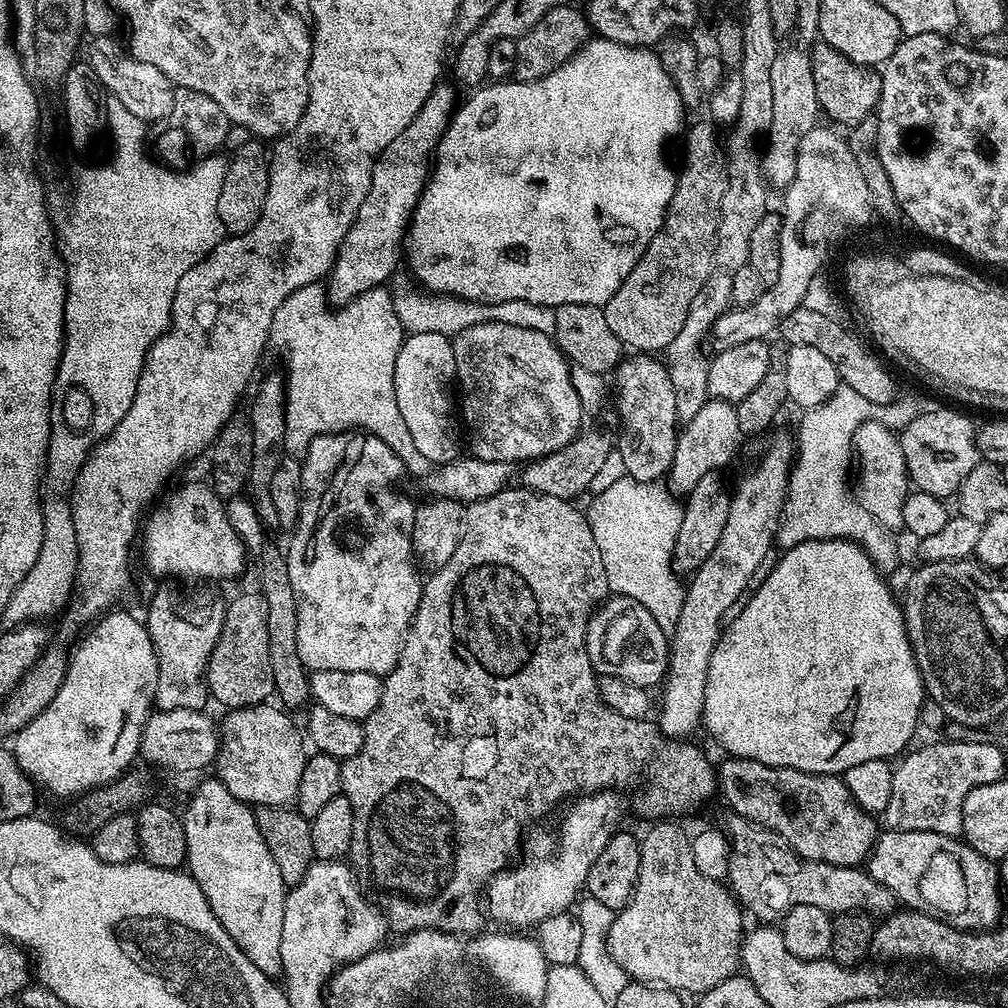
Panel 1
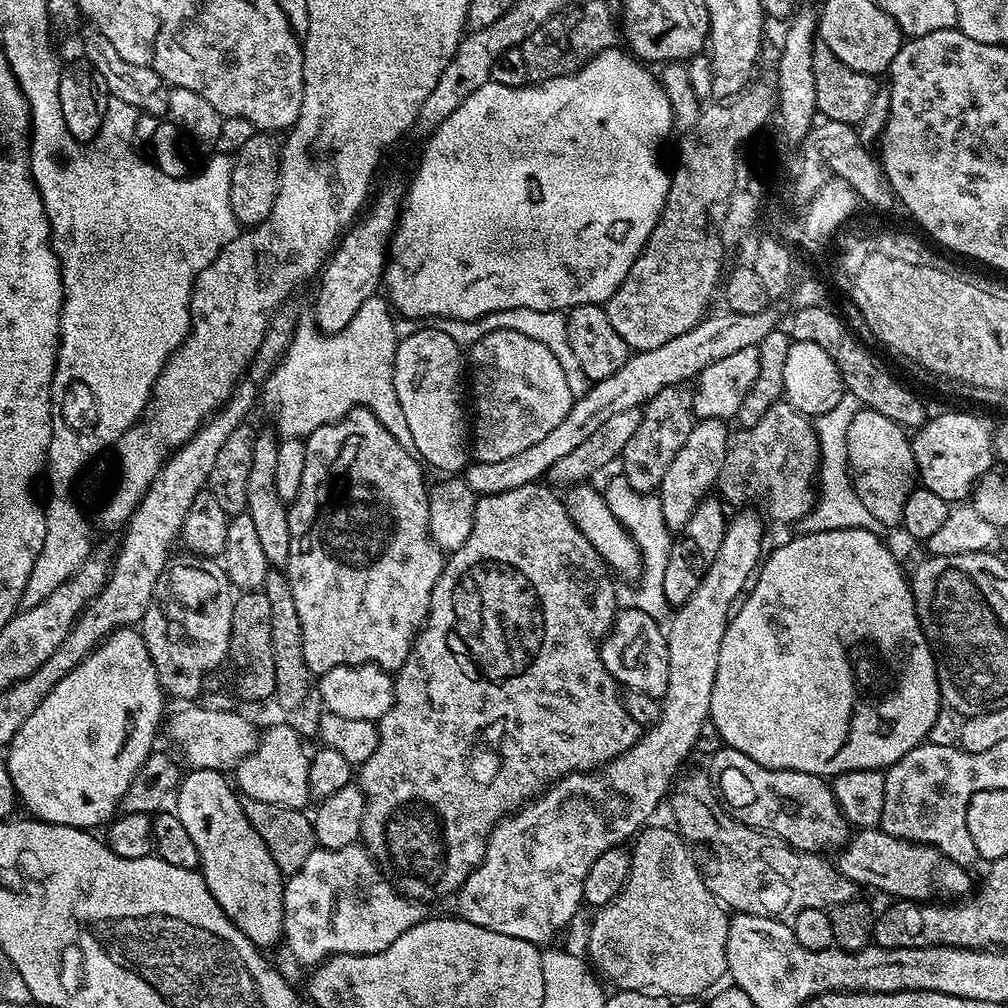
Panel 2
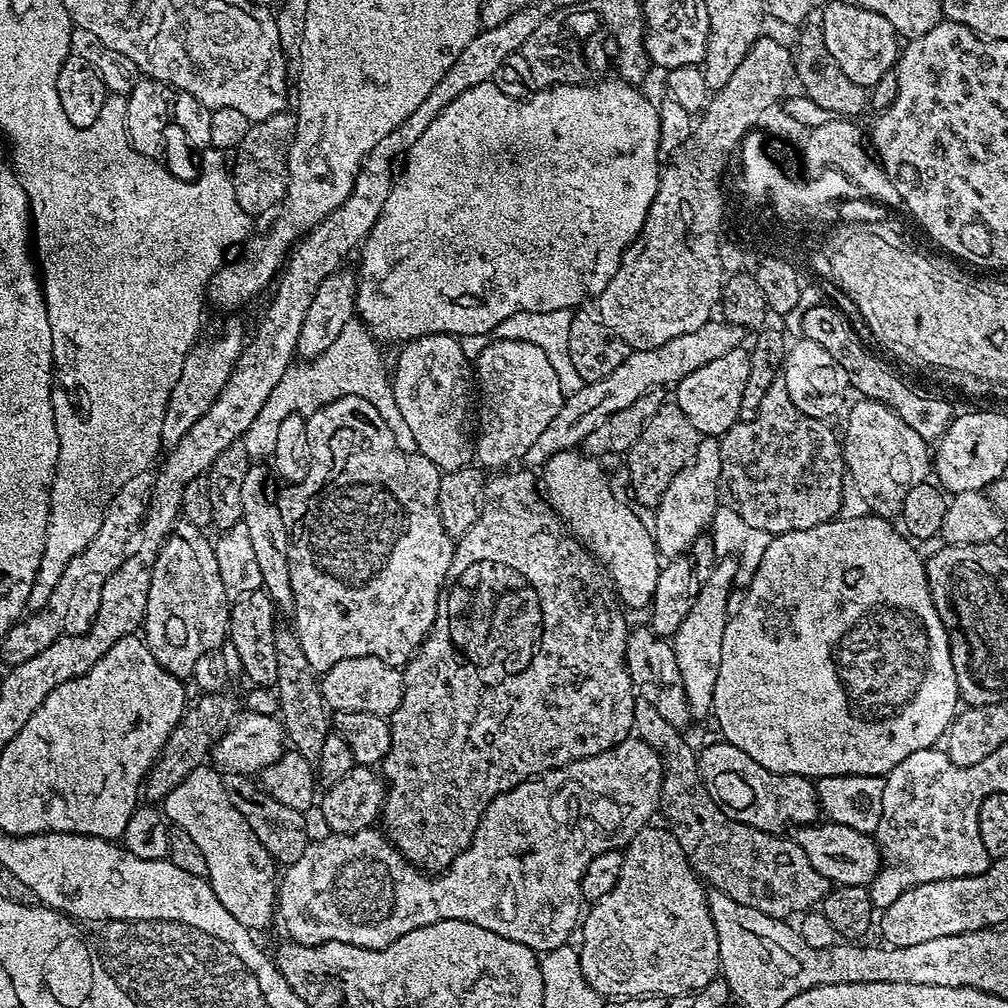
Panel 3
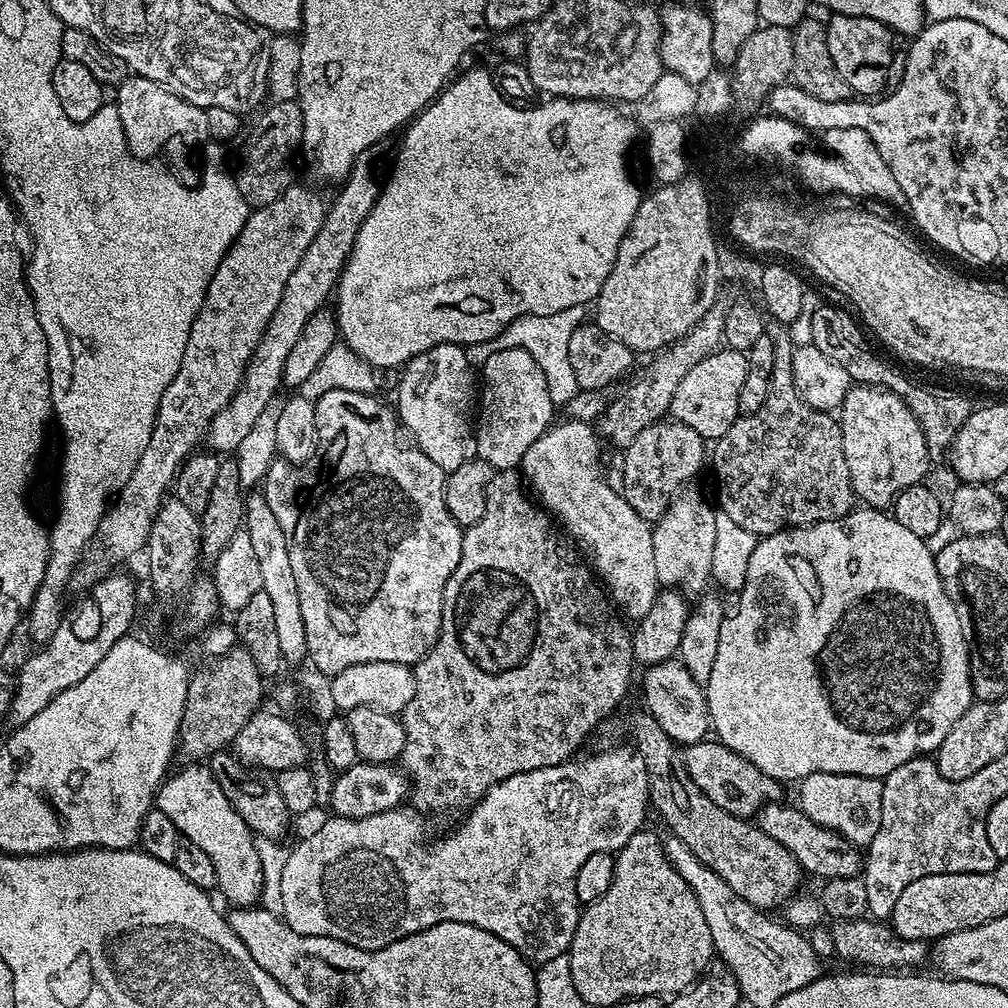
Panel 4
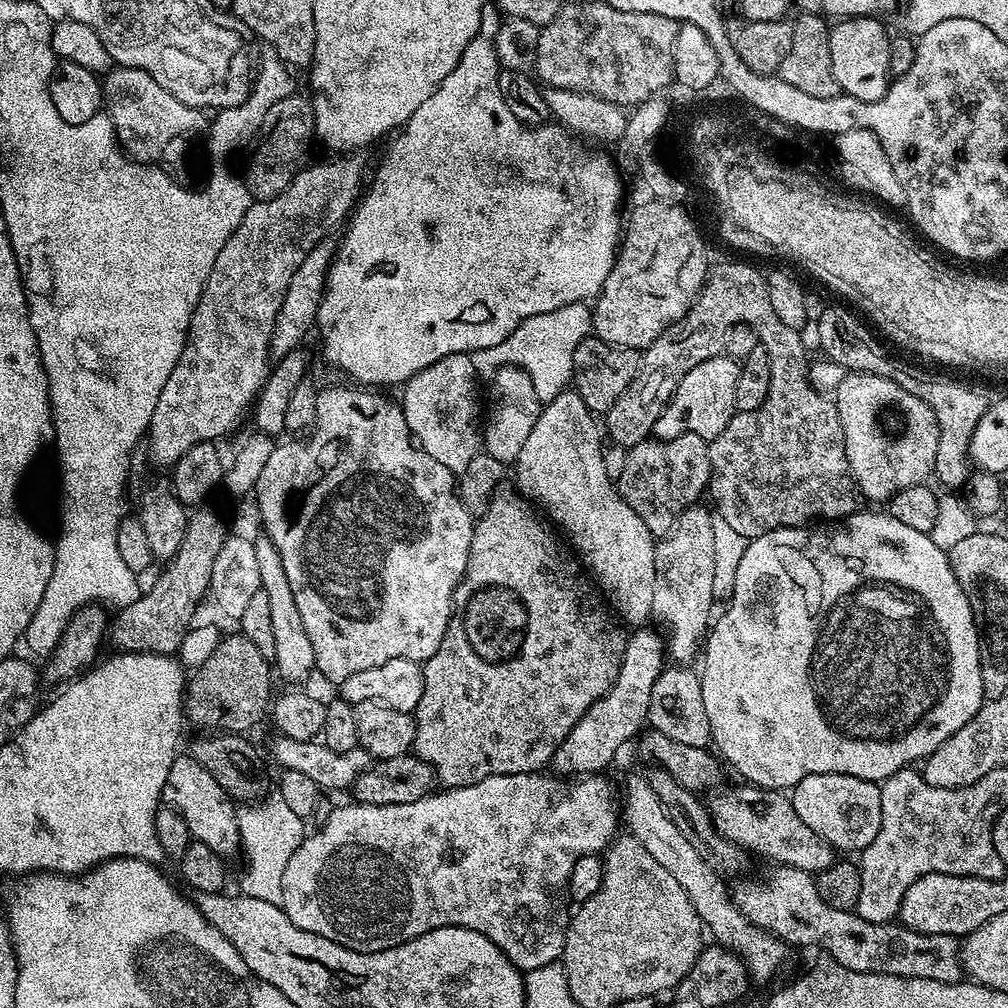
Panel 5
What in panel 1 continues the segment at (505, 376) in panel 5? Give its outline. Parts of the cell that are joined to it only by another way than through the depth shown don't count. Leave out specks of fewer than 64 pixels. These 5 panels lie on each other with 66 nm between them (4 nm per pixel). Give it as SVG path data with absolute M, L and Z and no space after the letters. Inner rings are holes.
M474 324L466 330L457 332L452 340L452 345L454 346L458 390L459 393L460 390L463 393L462 398L460 397L462 422L467 428L467 431L468 428L472 431L472 448L470 448L471 455L482 458L483 460L489 460L490 462L506 462L511 465L517 462L516 460L520 460L519 462L527 462L535 459L537 456L544 456L547 452L553 452L554 450L570 443L572 440L571 438L566 438L566 436L536 436L536 424L550 424L550 432L579 433L581 431L582 424L574 424L574 426L570 426L570 424L560 424L560 422L556 422L556 420L560 420L560 418L554 418L554 412L552 412L552 408L550 408L550 404L548 404L548 400L546 400L546 396L544 396L548 390L574 390L574 388L570 388L570 381L572 380L570 361L568 357L561 352L559 344L556 343L555 339L553 339L549 333L510 324Z

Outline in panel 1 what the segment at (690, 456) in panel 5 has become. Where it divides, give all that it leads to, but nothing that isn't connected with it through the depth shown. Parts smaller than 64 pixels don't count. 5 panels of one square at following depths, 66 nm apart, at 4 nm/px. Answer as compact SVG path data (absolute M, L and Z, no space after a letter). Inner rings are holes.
M628 354L614 369L614 377L620 383L620 393L616 396L616 408L620 411L618 460L620 456L623 471L635 480L659 481L667 477L676 449L678 406L674 382L670 382L667 363L656 359L660 358L652 354Z

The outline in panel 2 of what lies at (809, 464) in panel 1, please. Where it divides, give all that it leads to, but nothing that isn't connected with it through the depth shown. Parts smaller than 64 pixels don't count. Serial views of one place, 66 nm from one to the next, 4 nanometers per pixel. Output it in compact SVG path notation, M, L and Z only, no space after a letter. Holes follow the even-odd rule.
M845 394L834 409L815 417L814 427L820 443L820 470L818 473L818 499L816 507L798 522L801 533L825 532L839 528L861 528L879 533L882 526L866 506L862 506L862 498L858 498L856 488L852 485L852 473L848 471L848 451L846 450L846 430L850 430L850 422L854 414L861 409L861 404L850 394Z

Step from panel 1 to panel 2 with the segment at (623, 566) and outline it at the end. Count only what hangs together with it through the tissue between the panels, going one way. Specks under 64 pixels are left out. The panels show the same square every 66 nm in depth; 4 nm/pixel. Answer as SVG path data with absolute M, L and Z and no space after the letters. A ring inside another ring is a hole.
M623 478L610 481L608 489L604 488L602 493L610 510L616 515L621 526L632 536L633 542L640 548L643 556L643 573L638 580L640 589L636 592L636 600L633 601L632 606L650 614L657 623L665 623L670 616L670 605L664 593L664 575L674 537L662 516L659 499L655 495L639 492Z

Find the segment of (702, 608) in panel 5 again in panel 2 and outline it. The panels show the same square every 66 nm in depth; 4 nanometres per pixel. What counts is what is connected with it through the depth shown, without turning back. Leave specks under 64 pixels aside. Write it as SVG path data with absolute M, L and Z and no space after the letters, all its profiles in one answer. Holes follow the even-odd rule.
M697 419L693 423L690 438L686 438L686 442L682 444L682 450L678 450L670 470L662 474L658 499L662 516L669 530L683 530L686 522L690 522L690 514L694 514L701 500L717 487L728 453L730 439L728 427L729 425L723 420Z

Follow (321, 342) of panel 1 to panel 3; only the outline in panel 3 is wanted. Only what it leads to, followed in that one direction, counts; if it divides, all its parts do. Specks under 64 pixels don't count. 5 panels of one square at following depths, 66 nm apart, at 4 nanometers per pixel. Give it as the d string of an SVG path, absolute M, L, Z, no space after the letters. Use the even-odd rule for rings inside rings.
M353 323L342 334L338 334L338 342L330 346L318 358L307 362L293 363L291 368L282 374L282 382L274 386L270 398L266 398L266 406L262 406L258 418L250 422L250 430L246 430L243 442L246 454L253 458L271 457L274 442L278 438L278 426L286 422L286 418L297 414L311 414L324 408L343 396L366 398L382 414L386 426L392 428L398 446L407 452L416 451L414 434L410 434L410 426L406 426L406 418L402 418L402 410L398 410L398 402L392 393L390 368L384 365L384 356L380 353L381 345L363 323Z

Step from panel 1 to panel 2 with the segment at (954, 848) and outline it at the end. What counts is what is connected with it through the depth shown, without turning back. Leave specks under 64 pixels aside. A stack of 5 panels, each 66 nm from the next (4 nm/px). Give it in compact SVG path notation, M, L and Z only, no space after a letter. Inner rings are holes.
M861 827L848 837L848 843L835 853L836 869L857 886L877 888L889 892L892 898L928 902L933 899L932 884L948 898L964 898L969 895L969 869L947 860L940 849L928 844L916 844L913 840L899 840L877 827Z

